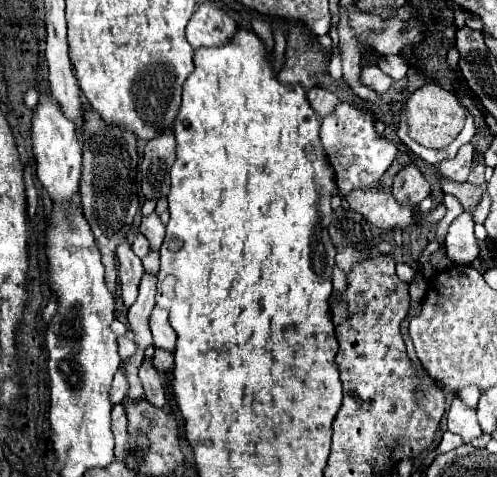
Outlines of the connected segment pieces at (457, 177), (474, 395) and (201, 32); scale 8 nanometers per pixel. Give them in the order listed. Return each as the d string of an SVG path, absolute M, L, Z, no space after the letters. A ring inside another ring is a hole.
M468 143L468 145L462 145L462 149L458 149L458 155L454 159L446 159L438 165L438 169L448 177L448 179L454 179L454 181L466 181L468 177L468 171L472 167L472 161L474 161L474 147Z
M464 387L462 393L460 393L460 397L462 397L464 405L470 405L472 409L476 409L478 399L480 399L480 391L478 391L478 387Z
M206 1L194 11L192 19L188 21L186 39L194 49L222 45L234 35L234 31L234 19L216 3Z

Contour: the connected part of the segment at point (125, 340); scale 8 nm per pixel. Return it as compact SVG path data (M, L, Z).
M126 335L126 337L120 337L120 339L118 339L118 351L120 351L122 359L132 357L132 353L134 353L134 351L138 351L138 345L134 345L132 335Z

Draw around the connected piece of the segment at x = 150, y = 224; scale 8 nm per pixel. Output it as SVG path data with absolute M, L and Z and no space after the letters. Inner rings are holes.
M152 213L146 219L142 219L140 231L142 231L142 235L146 235L146 239L150 243L150 249L160 251L162 241L164 241L164 225L160 223L160 217L156 213Z

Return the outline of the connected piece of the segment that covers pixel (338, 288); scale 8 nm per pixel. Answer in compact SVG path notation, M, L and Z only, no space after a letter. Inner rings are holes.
M337 265L334 266L332 274L333 290L337 294L341 294L347 288L346 276Z

